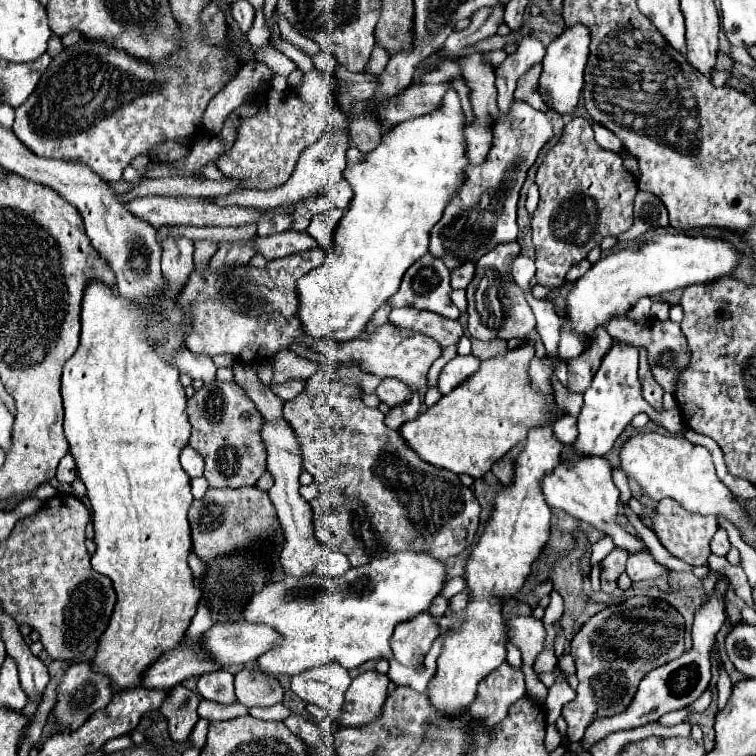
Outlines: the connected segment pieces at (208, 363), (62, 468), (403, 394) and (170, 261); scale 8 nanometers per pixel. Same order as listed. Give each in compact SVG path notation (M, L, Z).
M182 348L182 352L178 356L174 356L172 364L176 364L178 370L188 374L192 380L202 380L204 384L216 382L216 366L214 366L212 358L208 358L208 356L196 356L196 354L188 352L186 348Z
M66 454L66 456L60 460L56 478L58 478L62 484L72 484L72 482L76 480L76 468L74 468L74 460L72 460L70 454Z
M386 376L386 378L382 378L380 386L376 388L376 396L382 402L386 402L390 408L394 408L394 406L400 406L410 400L410 388L406 388L404 382Z
M164 236L162 244L162 274L170 284L170 292L178 292L194 268L192 240L186 236Z

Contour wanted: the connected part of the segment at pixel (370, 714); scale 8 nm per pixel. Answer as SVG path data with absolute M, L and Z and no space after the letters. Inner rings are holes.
M376 668L358 674L348 692L344 702L344 716L340 716L340 726L360 726L372 722L384 704L388 694L388 676L376 672Z

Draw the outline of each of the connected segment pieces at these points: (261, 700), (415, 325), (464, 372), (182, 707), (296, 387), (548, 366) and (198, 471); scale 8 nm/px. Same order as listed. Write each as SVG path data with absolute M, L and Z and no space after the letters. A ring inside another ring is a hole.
M240 670L234 676L236 698L244 706L272 706L282 702L282 686L274 676L268 676L260 670Z
M392 308L388 322L398 324L400 328L424 332L426 336L434 338L442 348L456 344L464 334L458 320L450 320L436 312L416 310L416 308Z
M474 354L468 356L454 356L440 372L438 378L438 390L442 394L448 394L450 390L454 390L458 384L462 384L466 378L470 378L478 368L480 368L482 360Z
M182 684L174 686L166 700L160 706L160 712L166 716L168 720L168 732L172 736L172 740L186 740L194 728L194 724L198 722L198 702L200 698L184 688Z
M294 378L294 380L288 380L288 382L284 382L284 384L278 384L278 386L274 388L274 394L276 394L278 398L282 398L284 402L288 402L288 400L296 398L300 392L304 392L304 384L306 384L306 380Z
M534 358L532 364L530 364L532 386L540 388L540 392L552 392L552 382L550 382L552 372L554 372L554 366L552 366L550 358L546 358L546 360Z
M186 446L180 454L180 464L184 468L184 472L190 476L190 478L196 478L196 476L202 476L204 472L204 460L200 454L196 454L190 446Z

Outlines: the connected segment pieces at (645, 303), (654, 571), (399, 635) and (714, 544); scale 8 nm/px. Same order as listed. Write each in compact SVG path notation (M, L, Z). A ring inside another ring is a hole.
M642 298L638 304L632 306L632 310L628 312L628 318L636 320L636 322L646 322L650 318L650 306L652 306L652 300Z
M638 552L638 554L632 554L628 558L628 566L626 566L626 572L630 576L632 582L640 582L640 580L652 580L652 578L660 578L660 576L666 576L670 578L670 570L660 566L652 554L648 552Z
M420 612L412 620L396 624L394 634L390 638L390 646L394 658L404 664L416 668L418 662L426 656L432 642L440 634L440 624L432 618L432 612Z
M718 528L718 532L714 534L714 538L712 538L712 542L710 542L710 548L712 548L712 554L716 554L716 556L726 556L726 552L730 550L730 540L728 540L728 534L726 534L726 530L720 530Z

